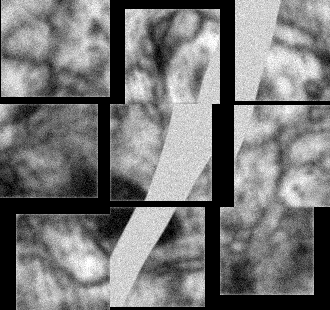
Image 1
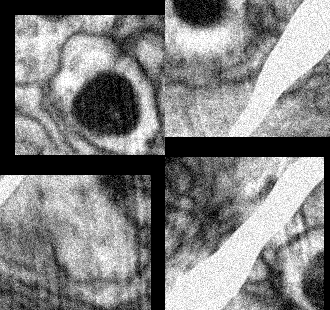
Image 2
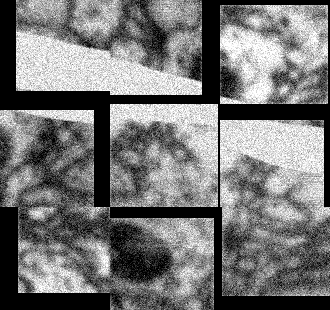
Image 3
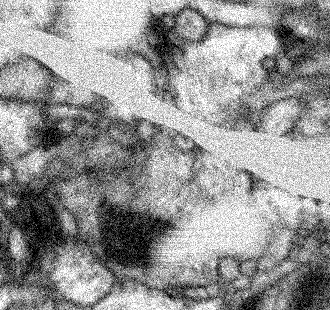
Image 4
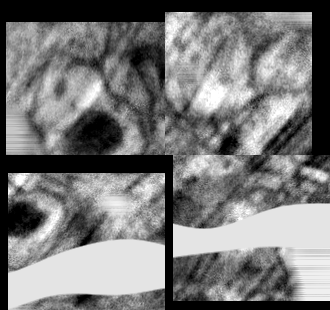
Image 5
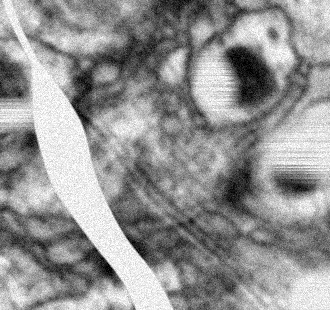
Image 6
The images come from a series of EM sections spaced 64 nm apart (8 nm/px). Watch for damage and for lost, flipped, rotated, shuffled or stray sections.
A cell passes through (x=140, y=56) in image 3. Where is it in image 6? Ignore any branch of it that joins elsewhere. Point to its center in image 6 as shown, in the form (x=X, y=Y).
(x=173, y=69)

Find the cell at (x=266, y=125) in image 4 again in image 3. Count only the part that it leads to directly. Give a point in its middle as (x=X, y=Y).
(x=281, y=180)

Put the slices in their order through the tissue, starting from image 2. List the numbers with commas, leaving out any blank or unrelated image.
2, 6, 5, 3, 1, 4

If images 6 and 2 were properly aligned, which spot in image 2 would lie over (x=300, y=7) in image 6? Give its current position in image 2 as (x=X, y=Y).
(x=50, y=38)

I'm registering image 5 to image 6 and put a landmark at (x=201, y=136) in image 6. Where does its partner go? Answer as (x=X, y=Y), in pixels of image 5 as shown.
(x=128, y=178)

